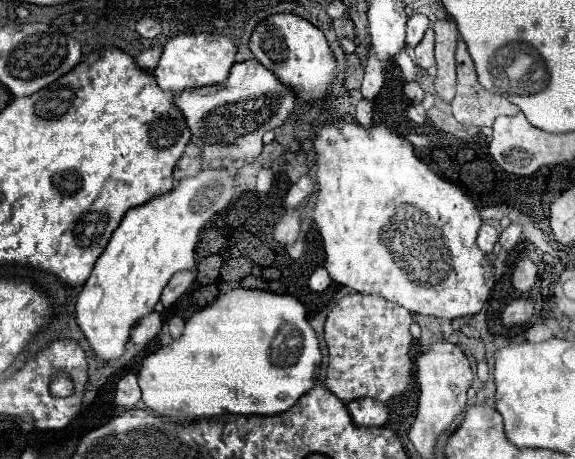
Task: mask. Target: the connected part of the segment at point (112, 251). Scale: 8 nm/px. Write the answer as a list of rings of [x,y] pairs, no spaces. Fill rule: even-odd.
[[[201,171],[197,177],[179,181],[169,195],[151,199],[141,209],[127,211],[97,259],[75,305],[77,325],[87,337],[97,361],[109,363],[119,359],[125,353],[133,325],[153,311],[171,275],[193,269],[193,251],[201,227],[213,213],[241,196],[238,185],[229,171]]]

